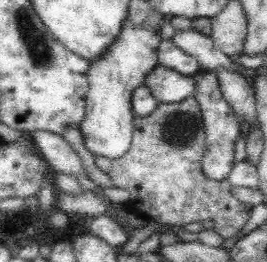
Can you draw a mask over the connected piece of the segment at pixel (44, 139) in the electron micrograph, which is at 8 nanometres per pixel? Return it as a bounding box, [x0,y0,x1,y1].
[26,130,88,180]

